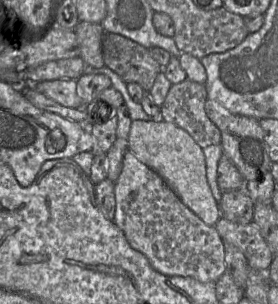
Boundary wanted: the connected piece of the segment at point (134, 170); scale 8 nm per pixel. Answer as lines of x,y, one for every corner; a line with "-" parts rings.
129,149
124,154
121,173
117,181
114,183
114,194
116,209
113,223
123,232
129,245
134,250
142,253
157,272
166,276
191,277
204,283
216,283
226,272
224,242
218,234
216,228
206,225
200,218
198,218
187,206
182,203
166,182
155,171
140,162

